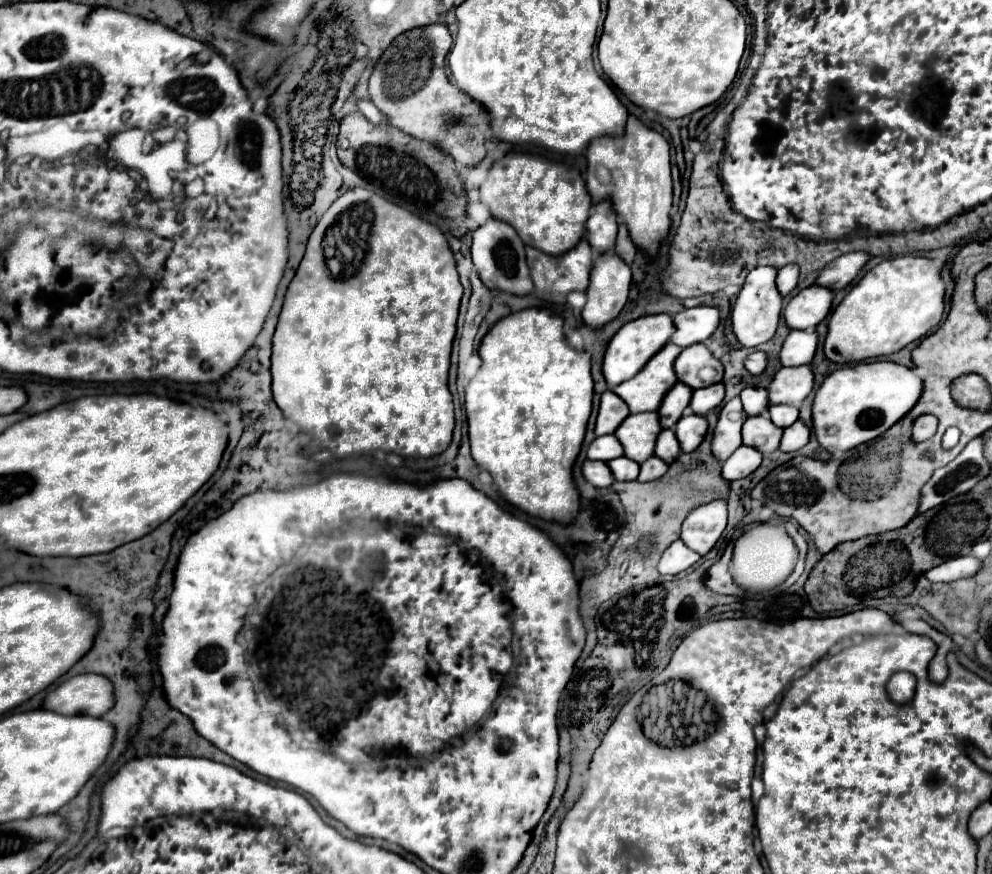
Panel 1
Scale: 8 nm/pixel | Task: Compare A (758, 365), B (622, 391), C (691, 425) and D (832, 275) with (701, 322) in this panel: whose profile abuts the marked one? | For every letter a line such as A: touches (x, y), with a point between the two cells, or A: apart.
A: apart
B: touches (676, 344)
C: apart
D: apart

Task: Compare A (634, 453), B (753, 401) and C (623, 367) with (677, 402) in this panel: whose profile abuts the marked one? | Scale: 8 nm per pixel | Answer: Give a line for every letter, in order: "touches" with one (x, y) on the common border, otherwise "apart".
A: touches (658, 420)
B: apart
C: apart

